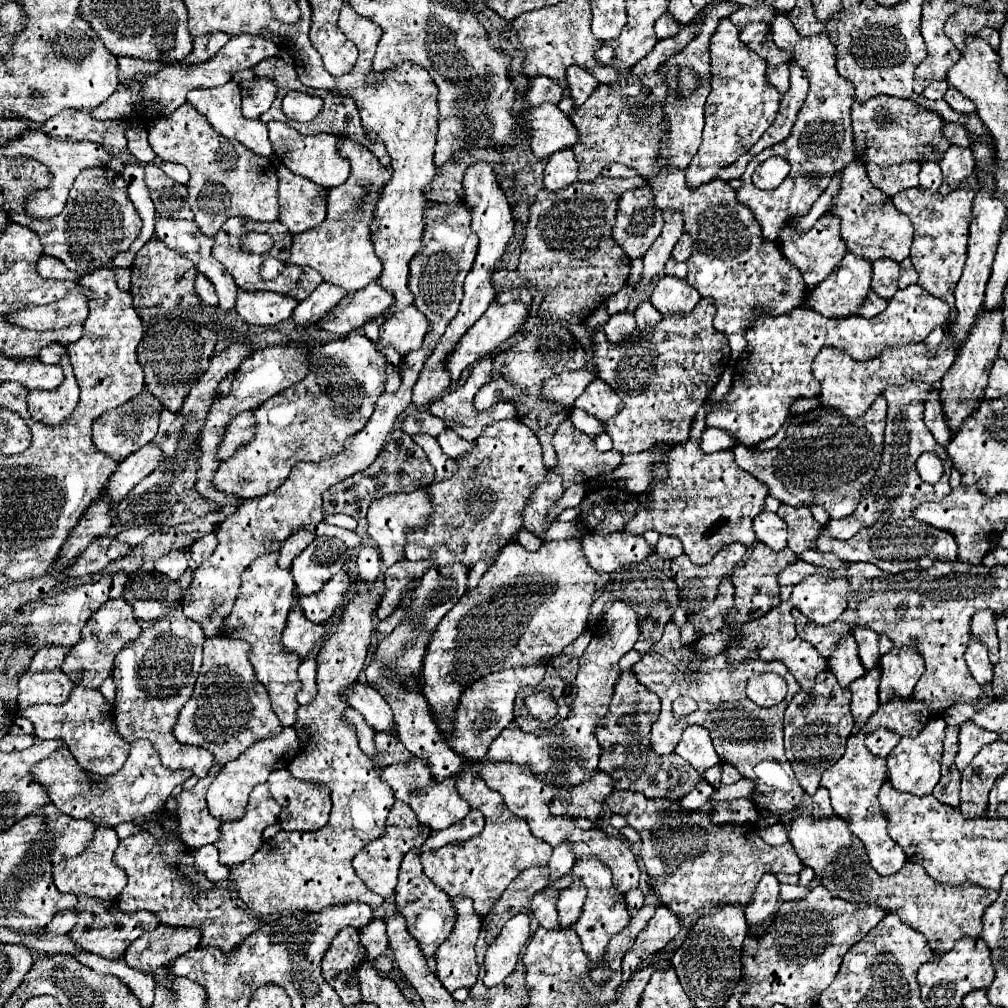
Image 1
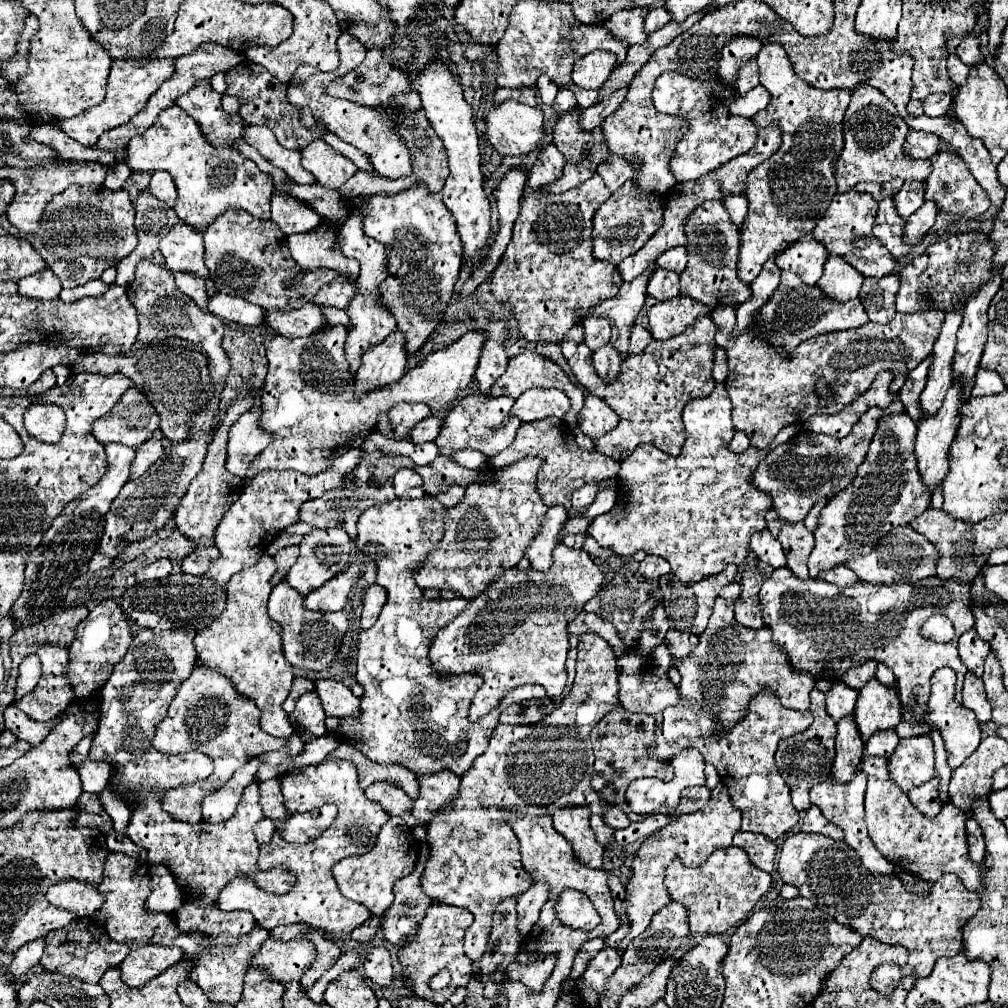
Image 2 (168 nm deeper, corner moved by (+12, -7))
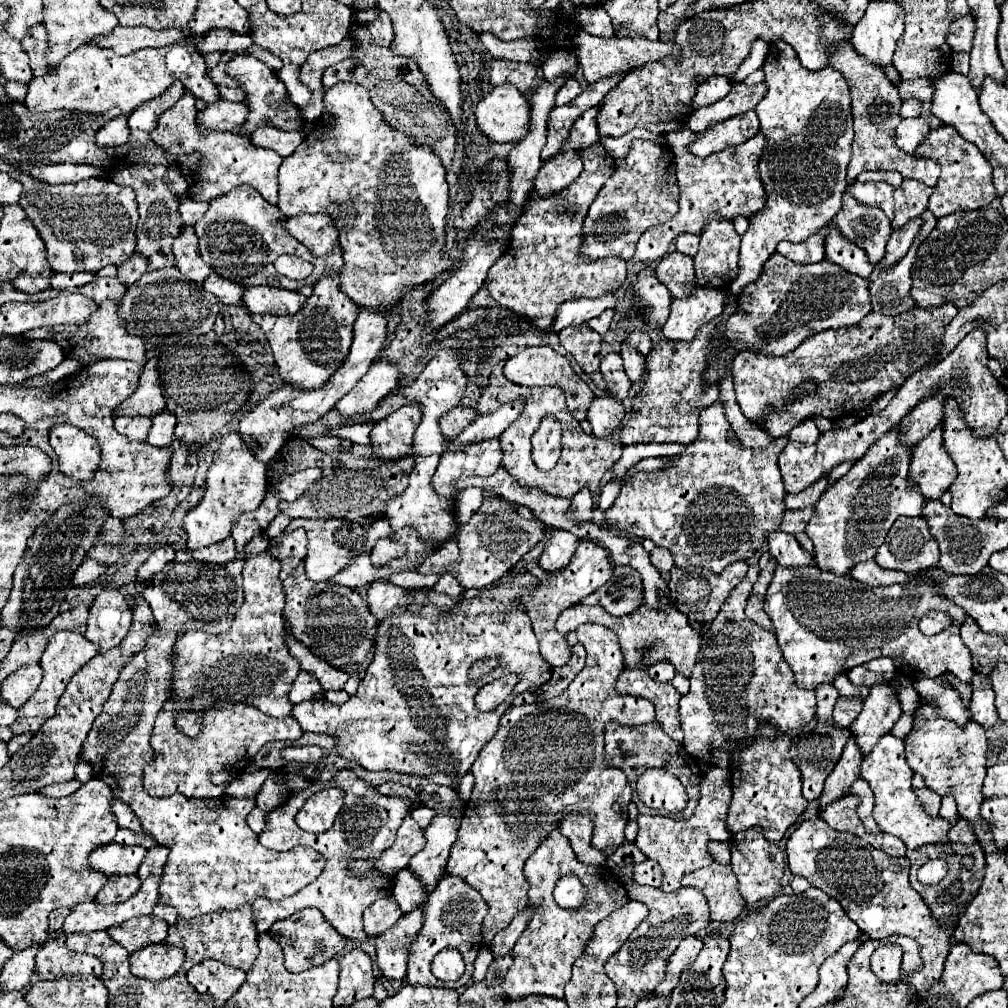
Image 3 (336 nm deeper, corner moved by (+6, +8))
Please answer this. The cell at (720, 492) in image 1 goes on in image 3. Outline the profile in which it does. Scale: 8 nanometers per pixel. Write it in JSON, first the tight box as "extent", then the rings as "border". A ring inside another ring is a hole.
{"extent":[605,400,789,572],"border":[[[721,400],[703,408],[699,414],[699,436],[695,442],[685,446],[683,454],[673,456],[671,464],[657,472],[637,472],[623,482],[623,488],[605,512],[607,524],[629,538],[651,538],[655,546],[663,546],[673,554],[675,566],[699,566],[711,572],[721,572],[727,564],[737,560],[749,560],[755,550],[767,538],[769,530],[777,530],[785,510],[783,504],[783,480],[777,466],[777,456],[789,436],[775,438],[767,448],[747,448],[741,442],[733,444],[729,436],[731,424],[725,416],[725,406]]]}

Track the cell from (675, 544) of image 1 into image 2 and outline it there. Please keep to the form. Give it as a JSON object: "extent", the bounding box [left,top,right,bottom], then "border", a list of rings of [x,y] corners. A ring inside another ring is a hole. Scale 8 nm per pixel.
{"extent":[639,555,671,581],"border":[[[647,555],[641,563],[639,563],[639,573],[647,579],[647,581],[657,581],[661,575],[667,575],[671,569],[669,569],[669,563],[665,563],[665,559],[661,557],[653,557],[653,555]]]}

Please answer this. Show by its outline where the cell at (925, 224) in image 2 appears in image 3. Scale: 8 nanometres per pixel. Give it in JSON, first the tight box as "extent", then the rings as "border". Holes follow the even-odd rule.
{"extent":[879,216,923,268],"border":[[[917,216],[915,220],[907,222],[907,228],[899,228],[899,232],[893,230],[891,238],[887,242],[887,254],[879,262],[879,268],[887,268],[887,266],[893,266],[895,262],[899,262],[907,254],[909,246],[917,238],[917,234],[921,232],[921,226],[923,226],[923,216]]]}

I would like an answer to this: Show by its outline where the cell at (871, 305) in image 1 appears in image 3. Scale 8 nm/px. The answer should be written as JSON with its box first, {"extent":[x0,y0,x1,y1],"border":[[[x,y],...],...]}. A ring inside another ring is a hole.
{"extent":[705,254,871,382],"border":[[[773,254],[767,262],[765,268],[755,284],[749,284],[743,288],[743,292],[737,296],[737,312],[719,326],[723,340],[725,340],[725,350],[719,352],[717,362],[713,360],[705,372],[707,382],[719,382],[725,372],[725,354],[727,348],[735,348],[737,352],[747,348],[753,352],[761,354],[773,354],[773,356],[785,356],[787,352],[795,350],[807,336],[813,336],[817,332],[829,330],[829,328],[841,328],[841,326],[853,326],[861,322],[867,314],[871,312],[869,304],[869,282],[865,278],[859,278],[855,274],[843,272],[837,264],[831,264],[829,260],[823,260],[819,264],[795,264],[793,260],[787,260],[781,254]]]}

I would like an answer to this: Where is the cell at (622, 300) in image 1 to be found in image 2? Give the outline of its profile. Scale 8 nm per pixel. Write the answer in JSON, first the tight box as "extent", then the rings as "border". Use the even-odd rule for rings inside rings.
{"extent":[583,317,611,351],"border":[[[587,317],[583,321],[583,329],[585,329],[585,343],[591,351],[597,351],[599,347],[609,343],[611,337],[611,323],[603,317]]]}

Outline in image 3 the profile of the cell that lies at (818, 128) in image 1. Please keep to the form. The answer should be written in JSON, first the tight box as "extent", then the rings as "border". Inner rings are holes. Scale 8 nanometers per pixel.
{"extent":[731,40,854,296],"border":[[[783,40],[771,44],[763,72],[769,92],[755,106],[755,112],[761,120],[761,132],[767,136],[759,160],[765,206],[749,218],[749,228],[741,236],[739,276],[731,284],[733,296],[759,278],[763,264],[781,240],[801,242],[831,222],[841,208],[841,194],[847,190],[845,174],[854,136],[847,80],[833,68],[819,72],[803,68],[795,50]]]}

